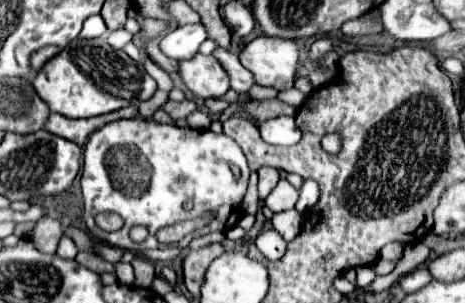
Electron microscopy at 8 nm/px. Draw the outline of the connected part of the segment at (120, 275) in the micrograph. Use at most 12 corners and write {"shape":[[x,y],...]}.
{"shape":[[116,263],[118,281],[132,286],[134,271],[130,263]]}

